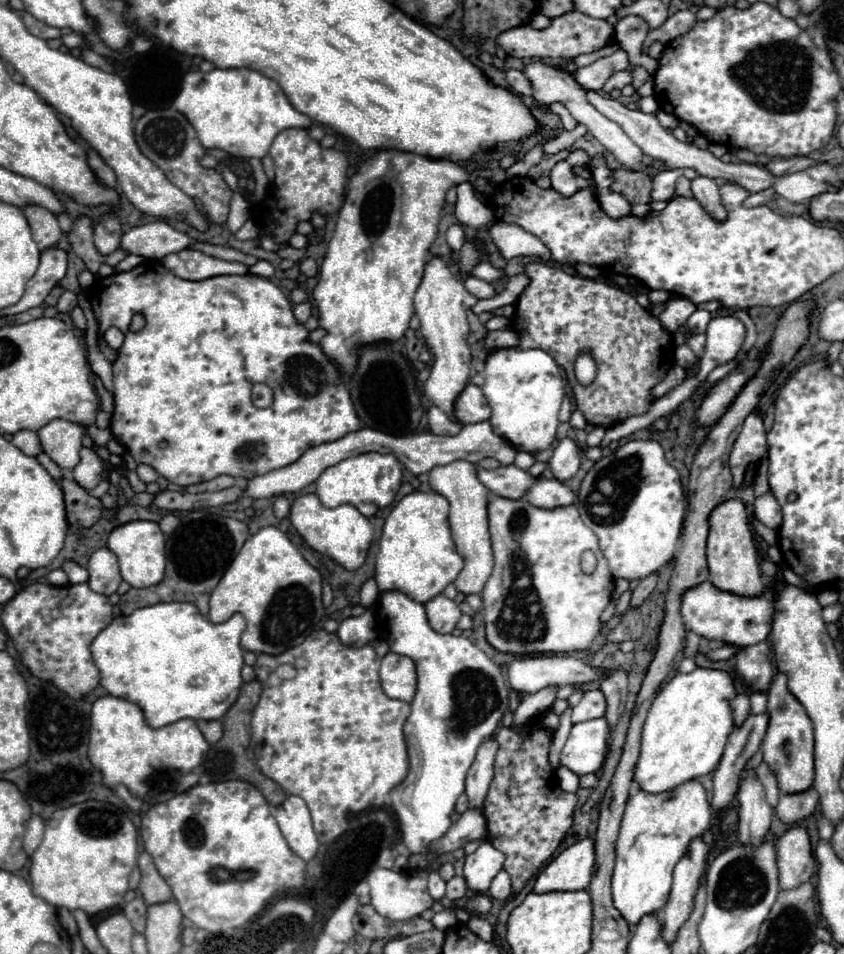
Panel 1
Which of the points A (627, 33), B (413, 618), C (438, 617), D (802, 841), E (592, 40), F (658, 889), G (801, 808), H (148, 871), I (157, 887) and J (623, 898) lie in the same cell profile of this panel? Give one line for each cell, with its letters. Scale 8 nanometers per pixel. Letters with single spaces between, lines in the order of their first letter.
A
B
C
D
E
F J
G
H I

